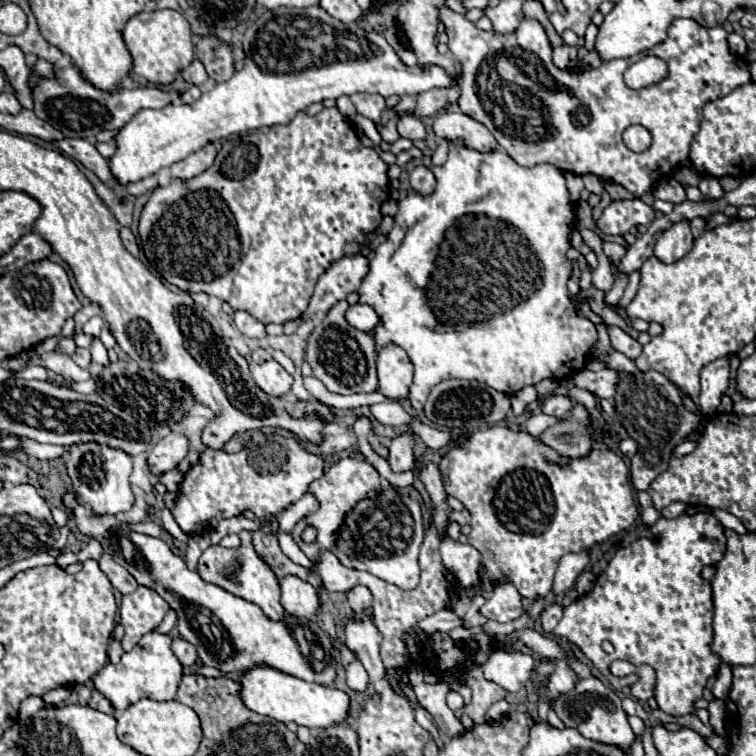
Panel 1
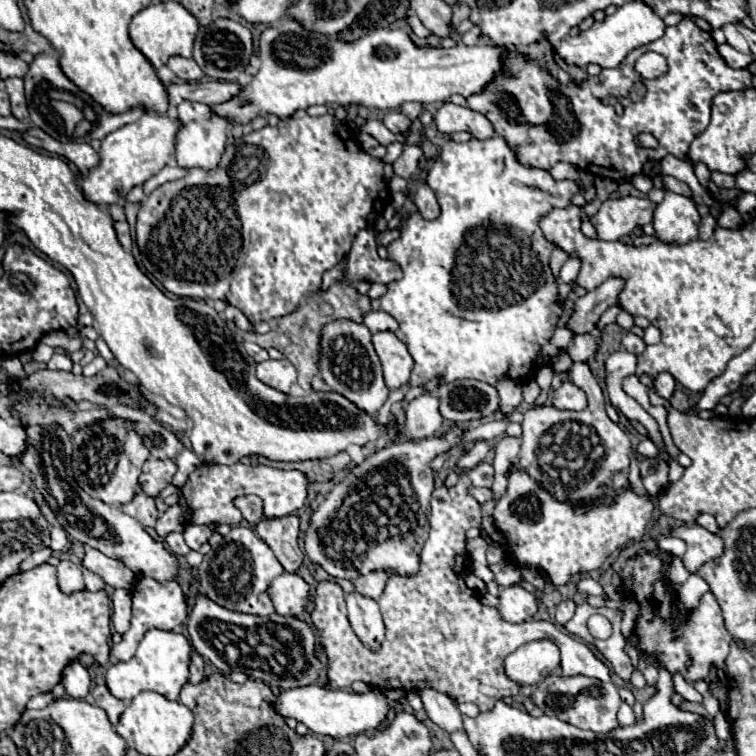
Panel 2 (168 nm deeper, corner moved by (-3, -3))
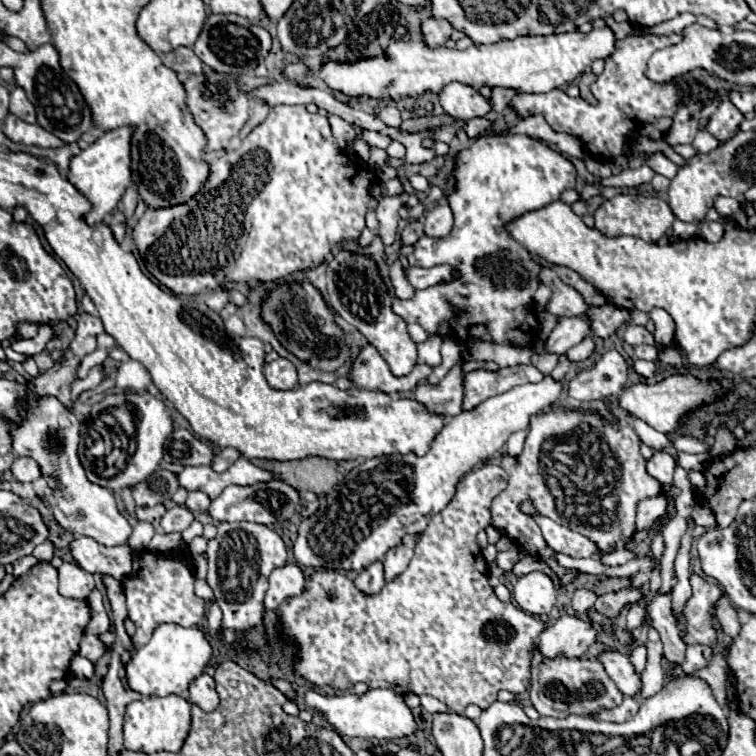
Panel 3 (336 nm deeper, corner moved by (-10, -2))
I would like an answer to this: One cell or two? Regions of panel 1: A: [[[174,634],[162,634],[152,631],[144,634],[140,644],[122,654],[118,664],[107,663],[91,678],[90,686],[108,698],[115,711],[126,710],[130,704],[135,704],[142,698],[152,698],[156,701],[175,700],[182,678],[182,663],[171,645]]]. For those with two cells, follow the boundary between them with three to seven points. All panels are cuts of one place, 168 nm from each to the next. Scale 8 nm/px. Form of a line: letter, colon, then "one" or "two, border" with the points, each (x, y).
A: one

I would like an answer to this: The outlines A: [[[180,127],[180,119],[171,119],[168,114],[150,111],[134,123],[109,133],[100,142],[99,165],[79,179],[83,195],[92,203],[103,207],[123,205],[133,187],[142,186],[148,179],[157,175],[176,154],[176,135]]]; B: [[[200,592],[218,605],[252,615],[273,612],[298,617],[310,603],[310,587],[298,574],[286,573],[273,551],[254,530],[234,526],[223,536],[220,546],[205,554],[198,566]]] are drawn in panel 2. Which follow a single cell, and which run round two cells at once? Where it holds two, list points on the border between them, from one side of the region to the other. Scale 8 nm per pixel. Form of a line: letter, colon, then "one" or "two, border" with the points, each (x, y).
A: one
B: two, border (283, 572), (268, 587), (268, 594), (275, 611)

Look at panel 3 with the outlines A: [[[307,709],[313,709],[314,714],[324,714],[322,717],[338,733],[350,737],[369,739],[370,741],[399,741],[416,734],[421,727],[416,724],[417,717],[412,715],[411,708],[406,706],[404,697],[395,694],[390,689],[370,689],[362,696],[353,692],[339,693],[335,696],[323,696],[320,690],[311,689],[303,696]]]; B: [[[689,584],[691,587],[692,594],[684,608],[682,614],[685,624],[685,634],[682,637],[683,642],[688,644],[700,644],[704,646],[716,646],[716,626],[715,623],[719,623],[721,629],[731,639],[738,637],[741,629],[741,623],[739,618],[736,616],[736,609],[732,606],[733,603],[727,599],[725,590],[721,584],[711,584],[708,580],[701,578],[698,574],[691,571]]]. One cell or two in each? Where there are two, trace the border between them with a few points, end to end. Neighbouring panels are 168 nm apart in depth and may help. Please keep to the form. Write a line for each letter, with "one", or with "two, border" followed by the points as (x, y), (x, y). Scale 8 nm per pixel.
A: one
B: two, border (726, 597), (723, 596), (715, 604), (714, 620), (716, 622)

